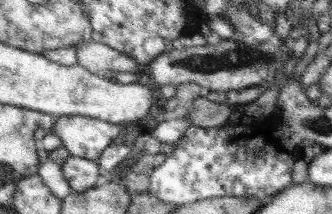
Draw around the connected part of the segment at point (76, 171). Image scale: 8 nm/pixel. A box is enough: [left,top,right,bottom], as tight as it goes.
[61,155,101,193]

